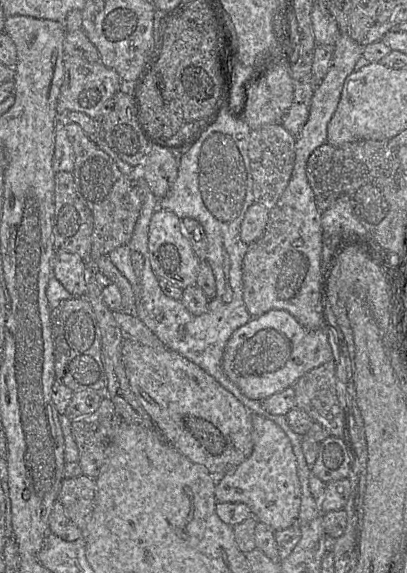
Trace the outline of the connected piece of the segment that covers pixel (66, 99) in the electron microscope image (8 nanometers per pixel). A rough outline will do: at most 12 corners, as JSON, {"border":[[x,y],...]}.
{"border":[[65,55],[56,107],[100,119],[117,91],[133,93],[101,62]]}

